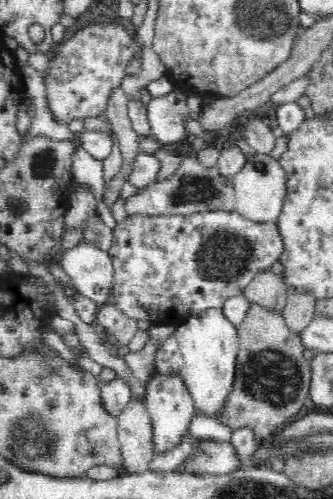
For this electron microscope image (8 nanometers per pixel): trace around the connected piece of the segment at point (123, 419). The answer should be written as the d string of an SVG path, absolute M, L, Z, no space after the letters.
M131 400L119 414L116 414L116 418L121 464L131 473L140 473L149 470L149 464L153 462L158 450L157 443L155 443L154 425L146 404L141 401Z

